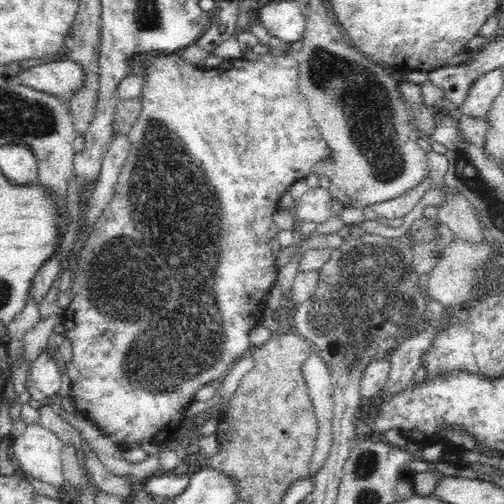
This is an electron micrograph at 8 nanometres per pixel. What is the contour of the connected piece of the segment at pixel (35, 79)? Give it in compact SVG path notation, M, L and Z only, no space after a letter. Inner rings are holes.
M57 59L22 69L14 80L40 92L70 100L84 81L84 75L80 64L70 59Z

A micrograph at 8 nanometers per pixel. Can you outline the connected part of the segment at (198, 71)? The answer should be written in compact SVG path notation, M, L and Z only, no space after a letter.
M294 52L262 54L254 61L228 59L215 69L190 64L175 53L164 53L148 60L142 76L145 80L140 96L142 108L127 135L131 143L128 159L120 170L112 201L98 216L94 230L80 252L78 268L74 272L76 278L69 290L74 292L74 298L61 311L65 334L73 346L71 364L78 370L78 377L71 380L69 396L82 417L94 422L124 448L139 446L142 441L159 444L175 439L197 390L210 382L218 384L239 359L249 355L252 348L249 331L260 323L268 322L268 293L278 276L278 270L274 268L276 254L268 245L270 240L276 240L280 231L272 215L279 209L278 204L287 190L302 178L306 179L318 163L332 160L328 143L311 117L306 97L299 91L299 64Z

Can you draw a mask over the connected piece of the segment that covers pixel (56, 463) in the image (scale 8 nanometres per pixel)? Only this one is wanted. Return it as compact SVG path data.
M39 424L27 425L24 432L9 443L7 452L18 466L19 474L30 474L57 488L64 486L62 442L56 434Z

